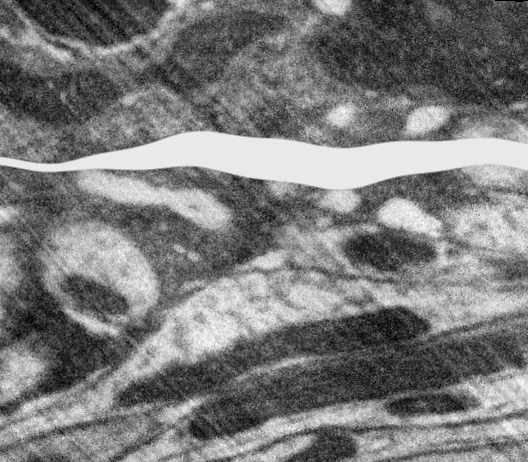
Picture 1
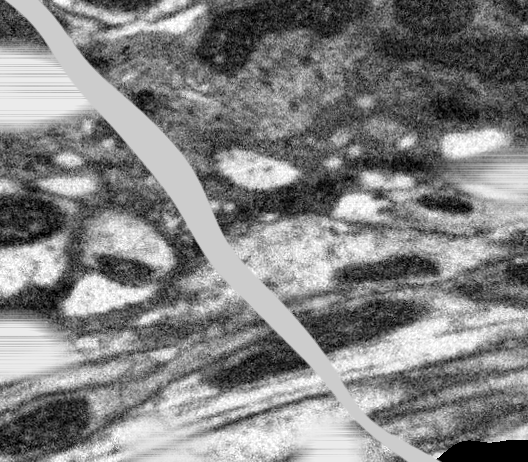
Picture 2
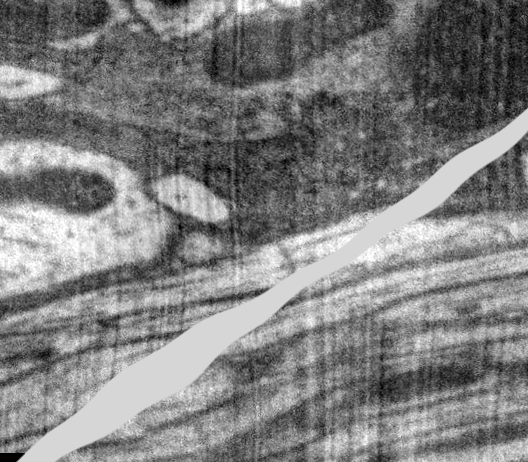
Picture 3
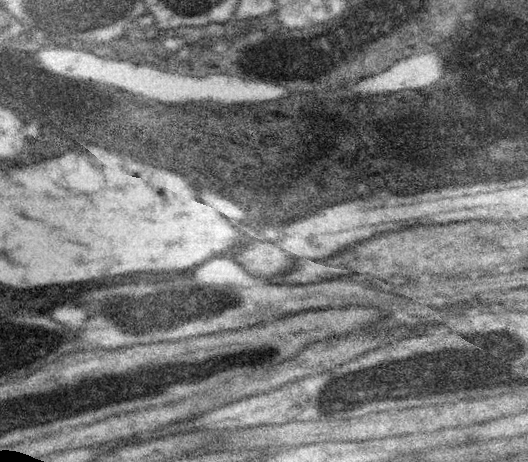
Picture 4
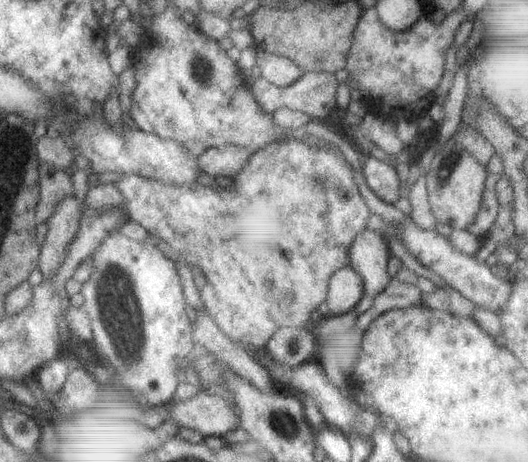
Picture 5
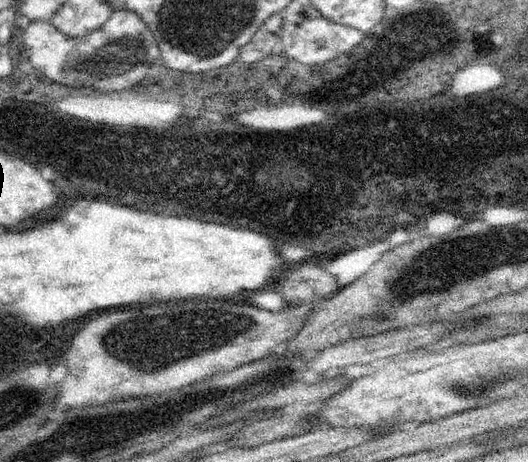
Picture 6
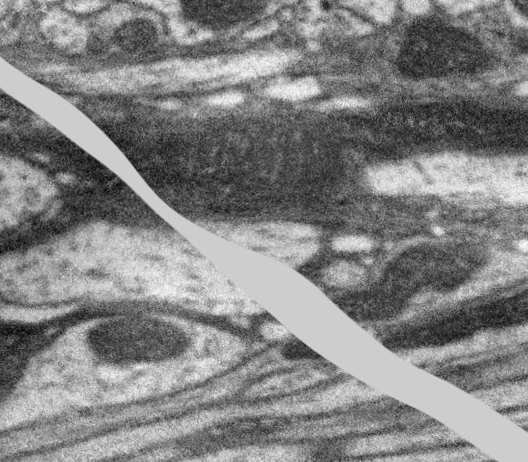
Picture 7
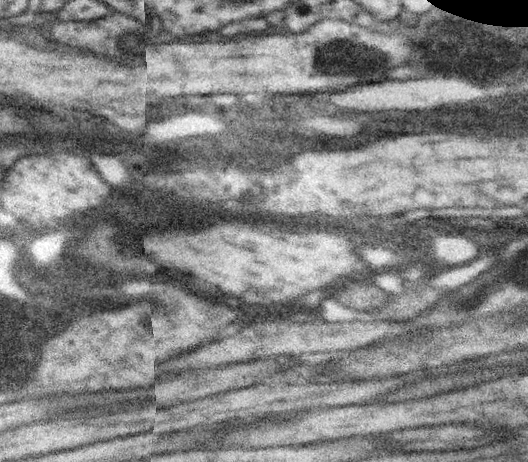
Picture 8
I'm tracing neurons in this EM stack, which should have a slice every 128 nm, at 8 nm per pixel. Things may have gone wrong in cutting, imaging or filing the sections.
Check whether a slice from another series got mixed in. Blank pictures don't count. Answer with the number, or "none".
5

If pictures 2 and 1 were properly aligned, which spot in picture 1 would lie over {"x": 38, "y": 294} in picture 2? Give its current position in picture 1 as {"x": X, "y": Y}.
{"x": 36, "y": 338}

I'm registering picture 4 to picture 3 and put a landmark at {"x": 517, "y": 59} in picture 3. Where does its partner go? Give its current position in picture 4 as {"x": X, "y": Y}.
{"x": 525, "y": 51}

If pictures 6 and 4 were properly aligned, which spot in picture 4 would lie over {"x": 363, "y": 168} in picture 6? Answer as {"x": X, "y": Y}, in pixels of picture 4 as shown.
{"x": 336, "y": 141}

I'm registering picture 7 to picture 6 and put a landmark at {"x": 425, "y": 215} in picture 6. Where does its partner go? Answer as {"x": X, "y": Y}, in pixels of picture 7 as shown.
{"x": 426, "y": 217}

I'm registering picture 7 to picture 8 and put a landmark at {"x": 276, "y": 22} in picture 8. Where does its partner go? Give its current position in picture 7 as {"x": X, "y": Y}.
{"x": 279, "y": 19}

